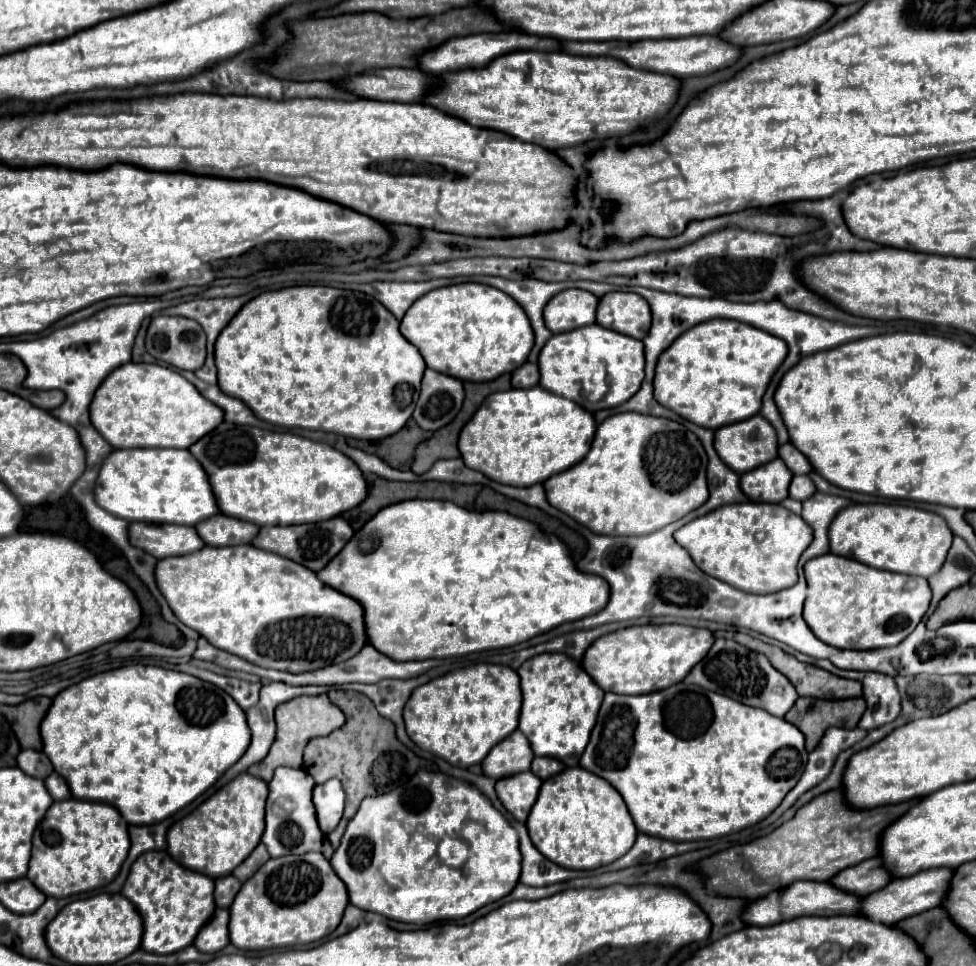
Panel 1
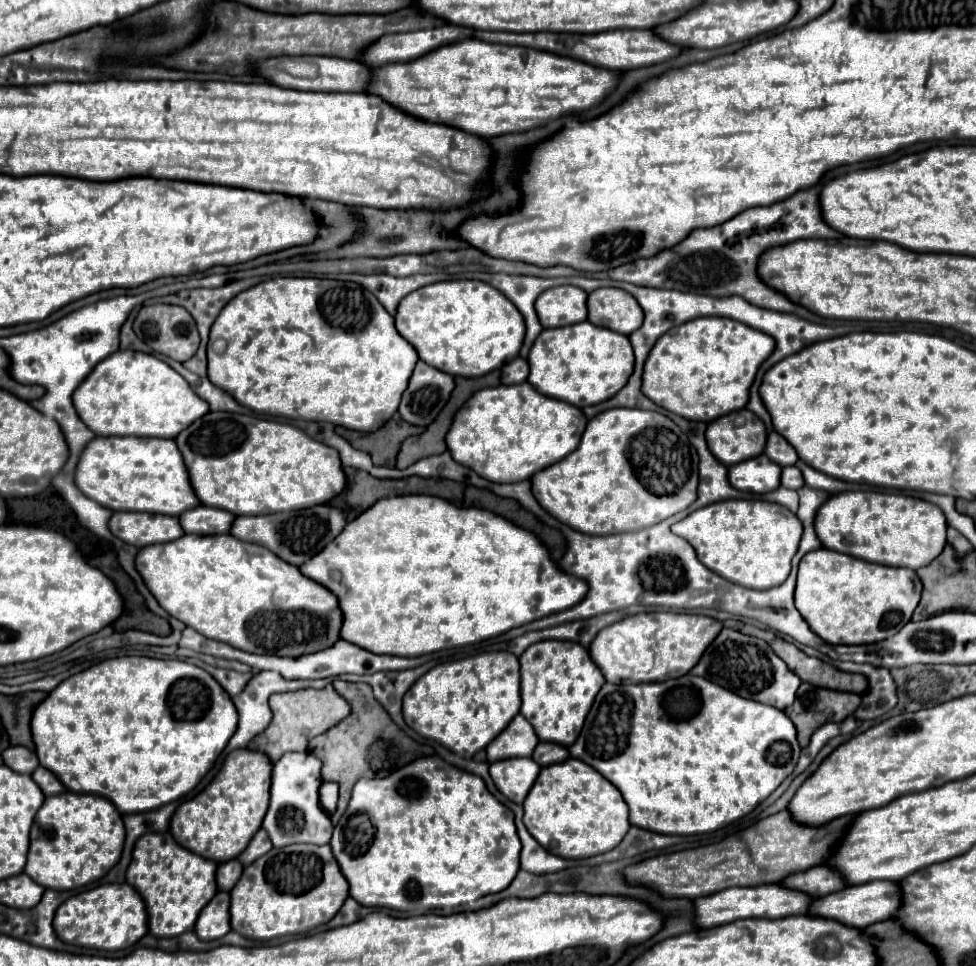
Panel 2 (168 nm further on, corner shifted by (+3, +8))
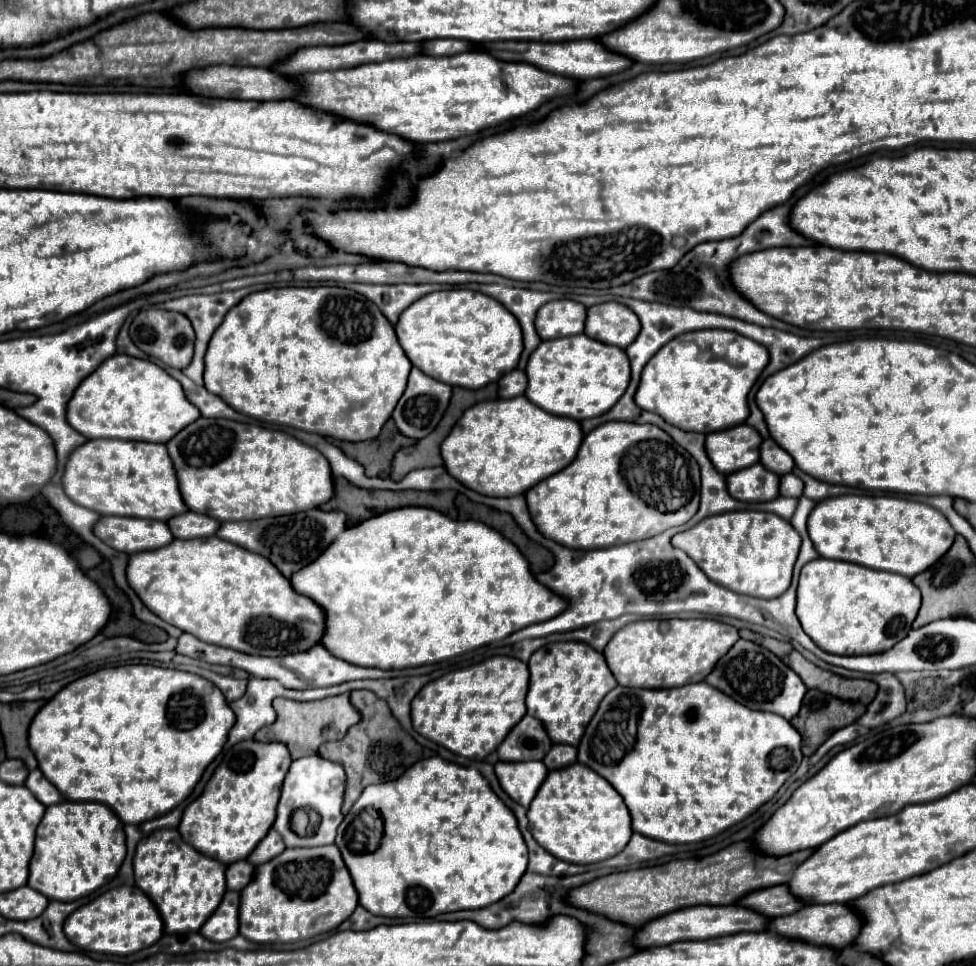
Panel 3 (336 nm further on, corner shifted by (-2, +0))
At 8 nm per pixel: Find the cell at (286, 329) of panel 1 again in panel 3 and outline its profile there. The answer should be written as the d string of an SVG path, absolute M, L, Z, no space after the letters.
M267 288L233 306L215 330L205 354L205 388L259 422L361 442L379 436L405 392L411 368L393 326L365 296L347 288Z

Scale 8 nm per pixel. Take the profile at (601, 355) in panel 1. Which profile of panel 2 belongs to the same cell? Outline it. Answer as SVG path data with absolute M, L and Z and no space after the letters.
M578 322L564 328L542 330L530 348L528 364L528 382L540 390L540 394L568 402L576 408L586 408L610 400L626 386L632 374L634 354L628 336L590 322Z

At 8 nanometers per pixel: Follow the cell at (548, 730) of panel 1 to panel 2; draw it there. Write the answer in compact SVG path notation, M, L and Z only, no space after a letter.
M566 640L536 642L520 656L520 712L536 726L540 740L572 746L604 682L606 680L590 658L590 652L580 644Z

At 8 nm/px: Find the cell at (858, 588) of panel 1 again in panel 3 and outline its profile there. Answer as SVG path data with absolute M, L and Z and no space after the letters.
M817 558L803 566L797 588L797 618L805 634L831 654L877 654L907 636L921 608L921 592L911 578L859 564Z

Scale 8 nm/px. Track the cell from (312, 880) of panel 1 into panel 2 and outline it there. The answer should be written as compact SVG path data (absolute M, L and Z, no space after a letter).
M290 844L272 848L268 854L246 866L230 894L232 930L250 940L268 942L272 938L304 934L330 922L348 898L348 880L328 844Z

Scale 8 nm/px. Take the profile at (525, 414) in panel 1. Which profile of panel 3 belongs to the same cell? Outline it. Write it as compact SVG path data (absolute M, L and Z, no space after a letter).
M517 396L509 400L503 398L485 400L467 408L459 418L459 422L453 426L451 434L443 440L441 456L445 460L443 466L447 468L447 472L459 482L463 482L467 488L481 492L485 496L513 496L525 494L537 482L569 466L569 462L573 462L573 458L577 456L581 442L583 430L577 420L549 414L539 406L535 406L531 400L527 400L525 396Z

